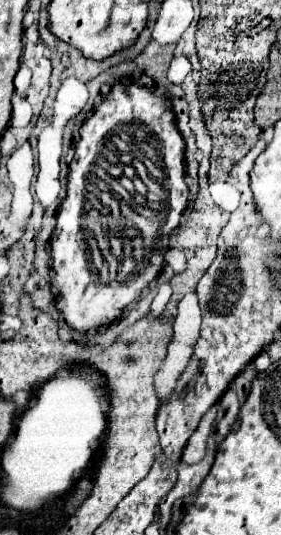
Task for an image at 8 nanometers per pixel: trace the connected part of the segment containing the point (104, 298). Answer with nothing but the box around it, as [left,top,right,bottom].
[51,230,163,334]

